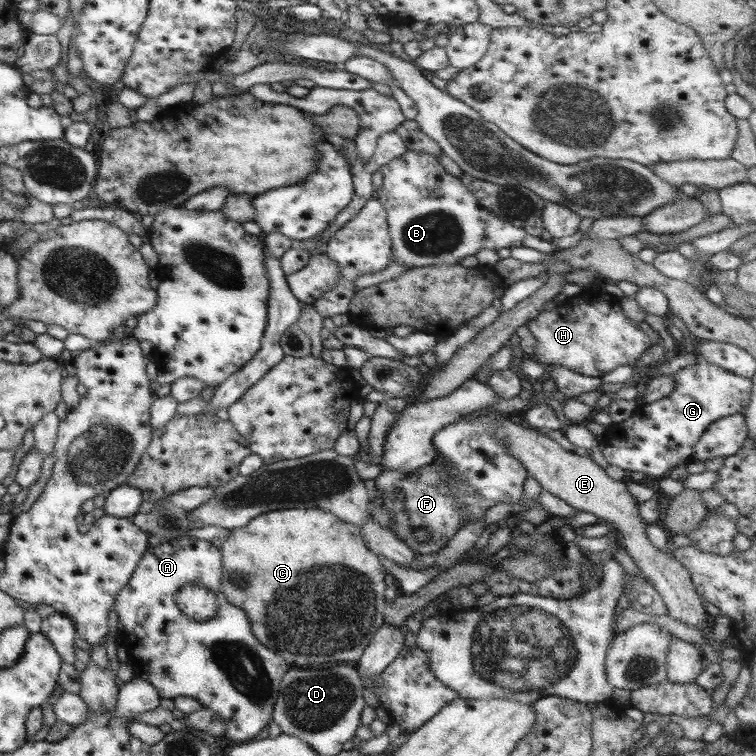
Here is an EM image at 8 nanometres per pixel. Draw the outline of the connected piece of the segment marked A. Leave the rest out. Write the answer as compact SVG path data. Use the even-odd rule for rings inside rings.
M178 537L164 541L155 547L147 547L145 553L140 555L138 564L131 574L127 585L115 595L113 609L117 621L122 624L119 642L132 652L131 666L135 676L147 681L155 687L159 698L174 699L189 697L195 699L202 708L219 714L225 722L225 734L233 743L253 741L262 736L267 724L271 722L273 702L277 698L277 690L283 674L291 668L277 656L275 652L262 646L251 633L247 615L239 607L227 602L221 592L220 577L221 554L210 542L198 540L193 537ZM195 584L213 592L217 611L207 622L195 622L181 613L175 601L175 594L179 588ZM171 634L181 634L181 642L185 646L167 646L167 638Z

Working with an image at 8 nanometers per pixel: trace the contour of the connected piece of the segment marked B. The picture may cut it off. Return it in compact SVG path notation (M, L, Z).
M406 150L394 160L387 162L378 169L381 173L381 190L377 193L377 199L387 213L387 230L390 233L391 260L405 264L407 268L415 266L431 266L439 264L459 264L464 256L471 256L481 248L494 250L498 248L533 248L537 252L554 252L557 250L553 241L546 241L530 235L522 228L513 226L505 220L485 210L477 198L463 186L460 178L454 178L447 174L438 160L431 154Z

